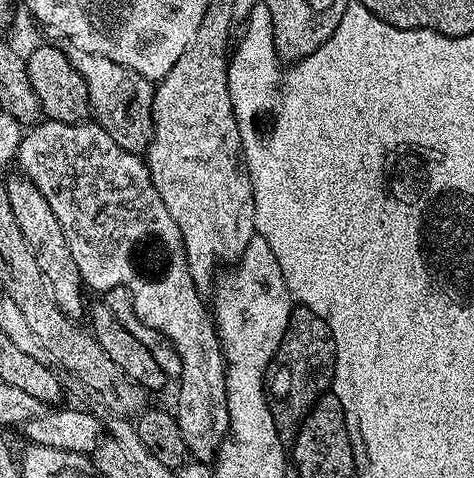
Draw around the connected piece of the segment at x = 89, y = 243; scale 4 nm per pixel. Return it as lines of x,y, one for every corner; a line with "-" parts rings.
43,119
24,132
17,165
23,168
20,169
22,176
28,177
37,191
49,199
49,207
53,207
61,231
65,231
65,243
69,243
73,263
77,263
84,286
98,291
125,287
131,296
133,311
137,311
137,319
165,335
177,351
181,371
177,378
179,398
173,412
181,427
181,439
185,439
185,447
194,460
214,462
229,427
225,387
227,360
223,357
223,347
219,344
212,316
208,308
206,311
203,307
200,290
195,288
189,275
181,231
177,223
173,223
173,215
169,215
169,207
165,207
157,187
153,187
146,160
138,153
122,149
97,123
61,123

